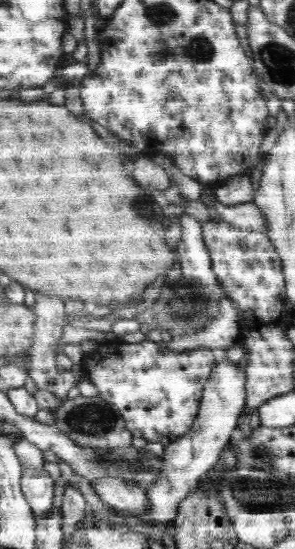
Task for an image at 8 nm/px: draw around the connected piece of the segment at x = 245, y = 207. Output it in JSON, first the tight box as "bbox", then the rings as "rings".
{"bbox":[200,194,266,233],"rings":[[[202,194],[200,200],[207,207],[213,205],[213,209],[215,209],[220,219],[233,226],[233,228],[266,233],[266,219],[252,201],[249,201],[249,203],[239,203],[237,205],[225,205],[219,202],[217,198],[209,200],[205,194]]]}

